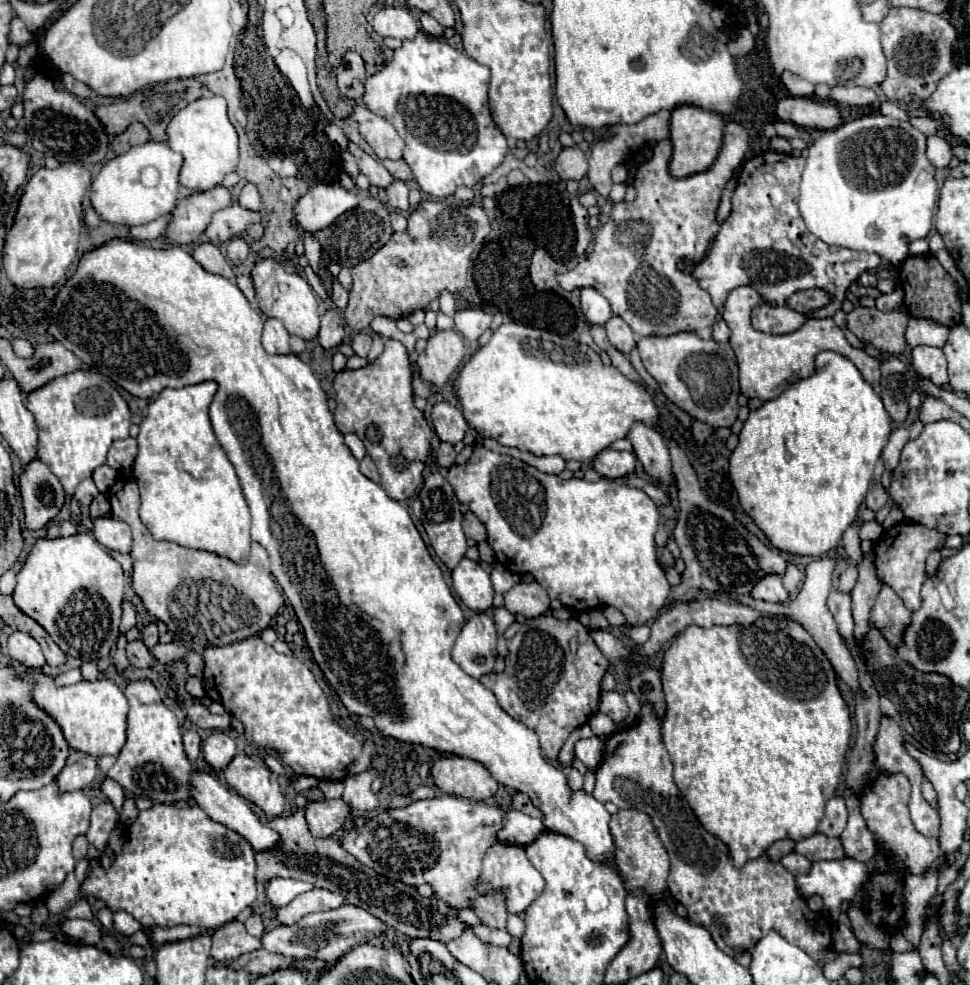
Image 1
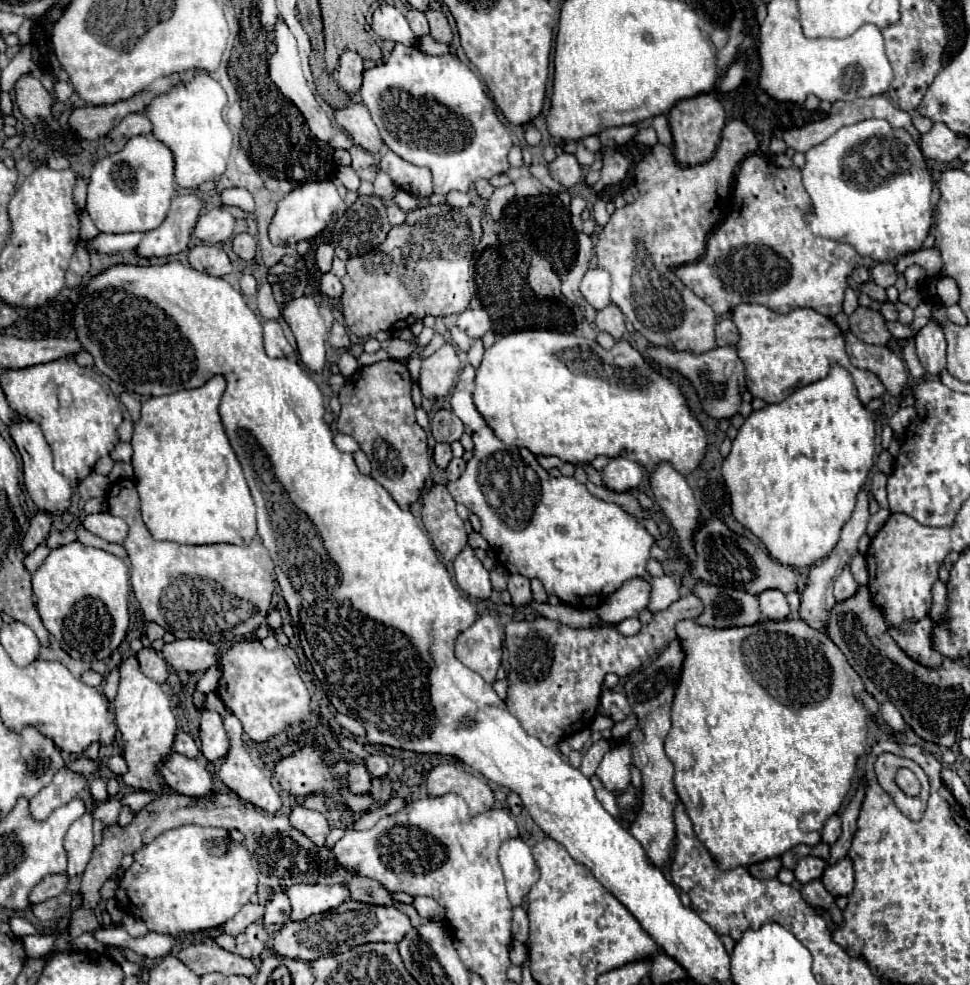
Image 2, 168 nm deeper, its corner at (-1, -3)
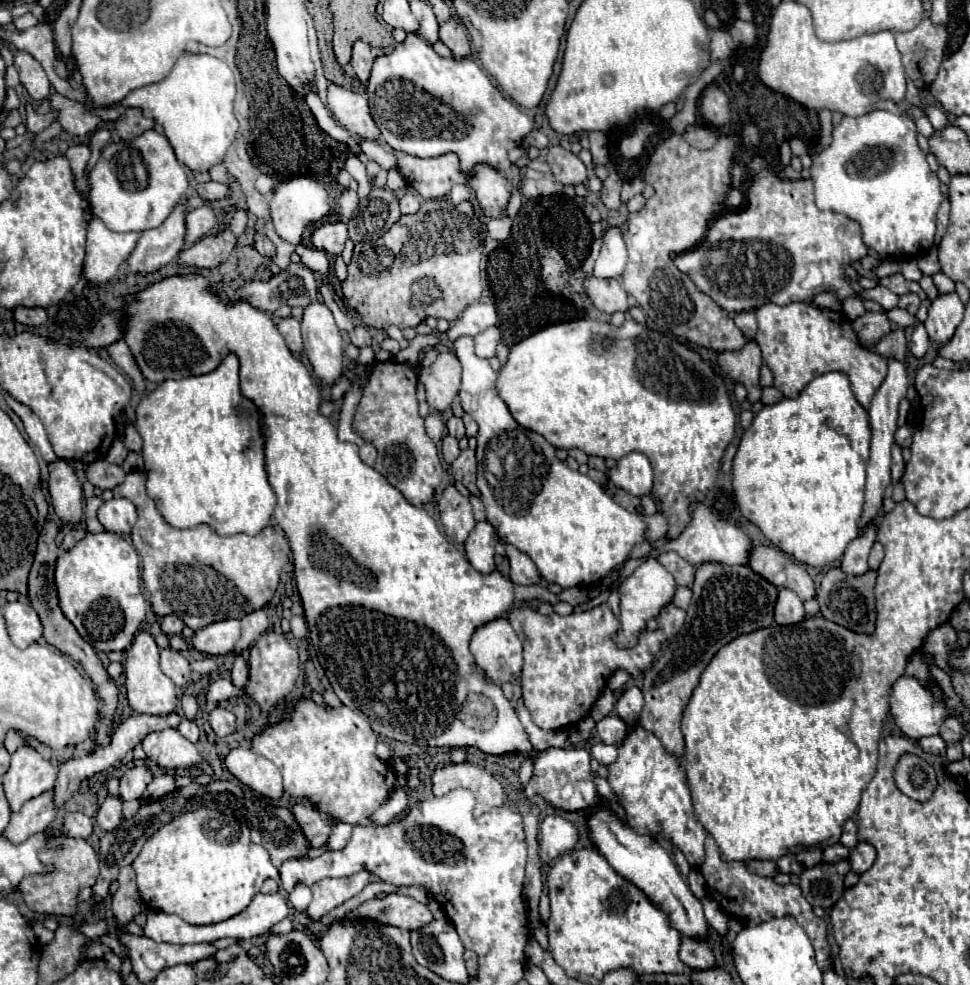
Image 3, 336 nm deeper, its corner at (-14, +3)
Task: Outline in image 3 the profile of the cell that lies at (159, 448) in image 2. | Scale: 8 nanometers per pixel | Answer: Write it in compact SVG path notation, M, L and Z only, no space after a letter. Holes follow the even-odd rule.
M228 355L212 373L164 381L156 391L148 393L136 409L136 431L140 433L146 465L146 489L154 499L156 509L168 525L176 529L192 529L208 523L218 535L258 535L270 525L276 507L276 495L266 479L264 469L264 439L260 433L260 415L252 401L240 395L238 359Z

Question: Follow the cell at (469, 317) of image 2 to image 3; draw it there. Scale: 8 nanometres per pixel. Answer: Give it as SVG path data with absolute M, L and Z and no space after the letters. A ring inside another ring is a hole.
M474 303L464 309L460 319L456 319L456 323L448 331L448 337L450 337L450 341L456 341L460 335L474 337L480 331L484 331L496 323L498 323L498 315L496 315L494 303Z

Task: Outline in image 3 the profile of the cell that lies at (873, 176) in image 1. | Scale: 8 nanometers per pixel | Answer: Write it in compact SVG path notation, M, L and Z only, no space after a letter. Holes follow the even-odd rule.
M890 111L842 117L832 131L832 143L812 155L810 175L814 181L816 205L822 211L836 211L856 221L862 229L862 241L880 257L914 257L934 245L936 211L944 195L940 191L940 179L930 169L926 155L918 145L918 131L910 117L898 117Z

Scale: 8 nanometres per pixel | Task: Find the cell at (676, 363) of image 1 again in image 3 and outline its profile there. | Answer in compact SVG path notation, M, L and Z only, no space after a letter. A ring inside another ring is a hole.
M754 339L746 341L746 345L740 351L722 351L718 355L718 367L734 383L742 383L746 387L750 403L760 401L758 377L760 377L760 367L762 367L762 355Z

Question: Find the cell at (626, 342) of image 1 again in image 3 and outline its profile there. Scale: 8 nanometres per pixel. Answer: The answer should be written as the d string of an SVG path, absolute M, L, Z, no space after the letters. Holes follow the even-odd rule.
M590 277L586 283L586 293L592 299L592 303L596 305L596 309L612 315L616 311L628 311L630 303L628 303L628 293L622 289L620 281L616 279L596 279Z

